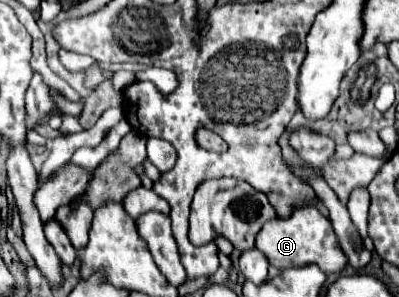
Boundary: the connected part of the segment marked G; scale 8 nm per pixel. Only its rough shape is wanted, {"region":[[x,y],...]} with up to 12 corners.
{"region":[[315,207],[267,221],[257,249],[277,269],[347,265]]}

